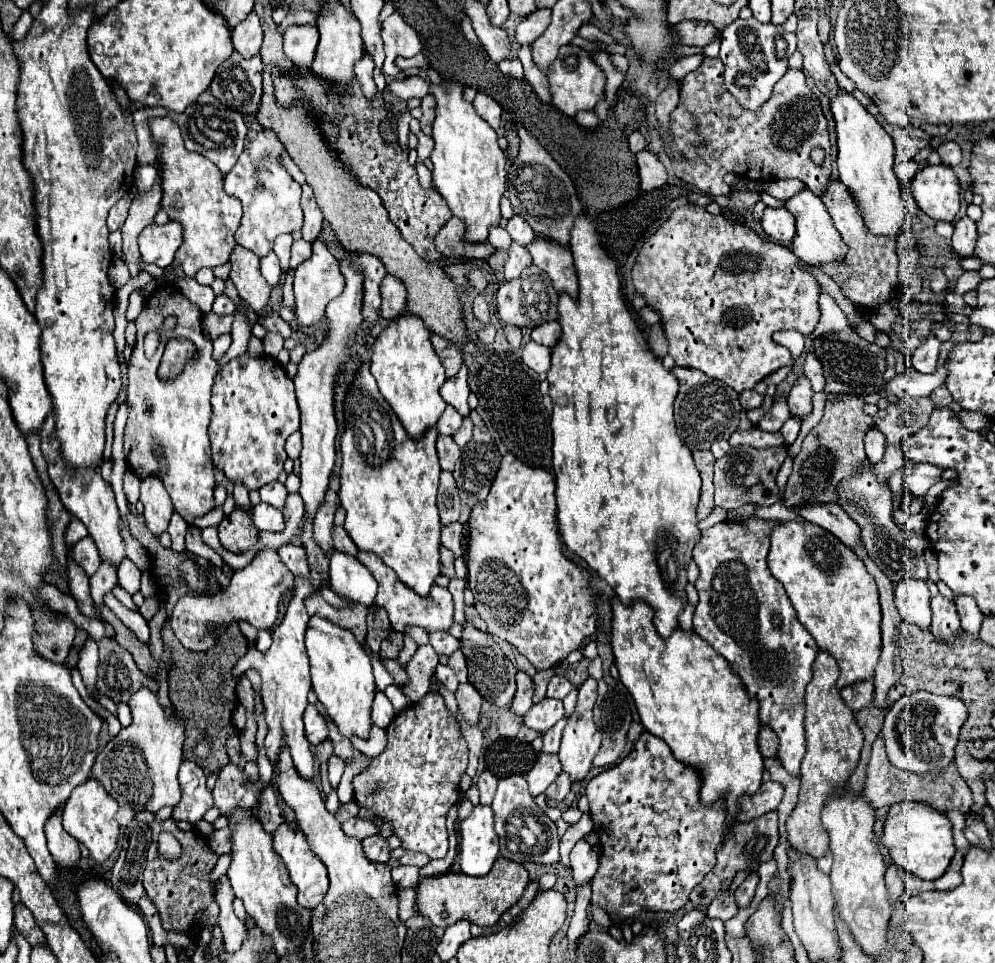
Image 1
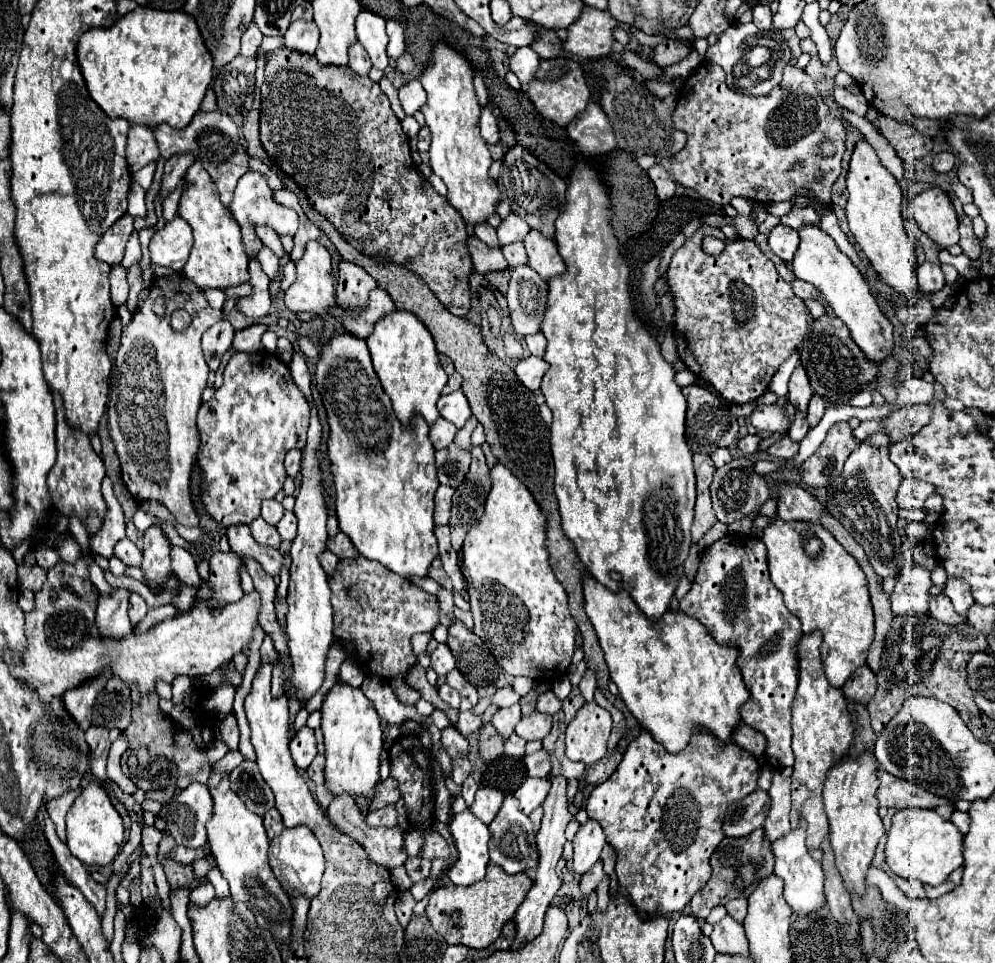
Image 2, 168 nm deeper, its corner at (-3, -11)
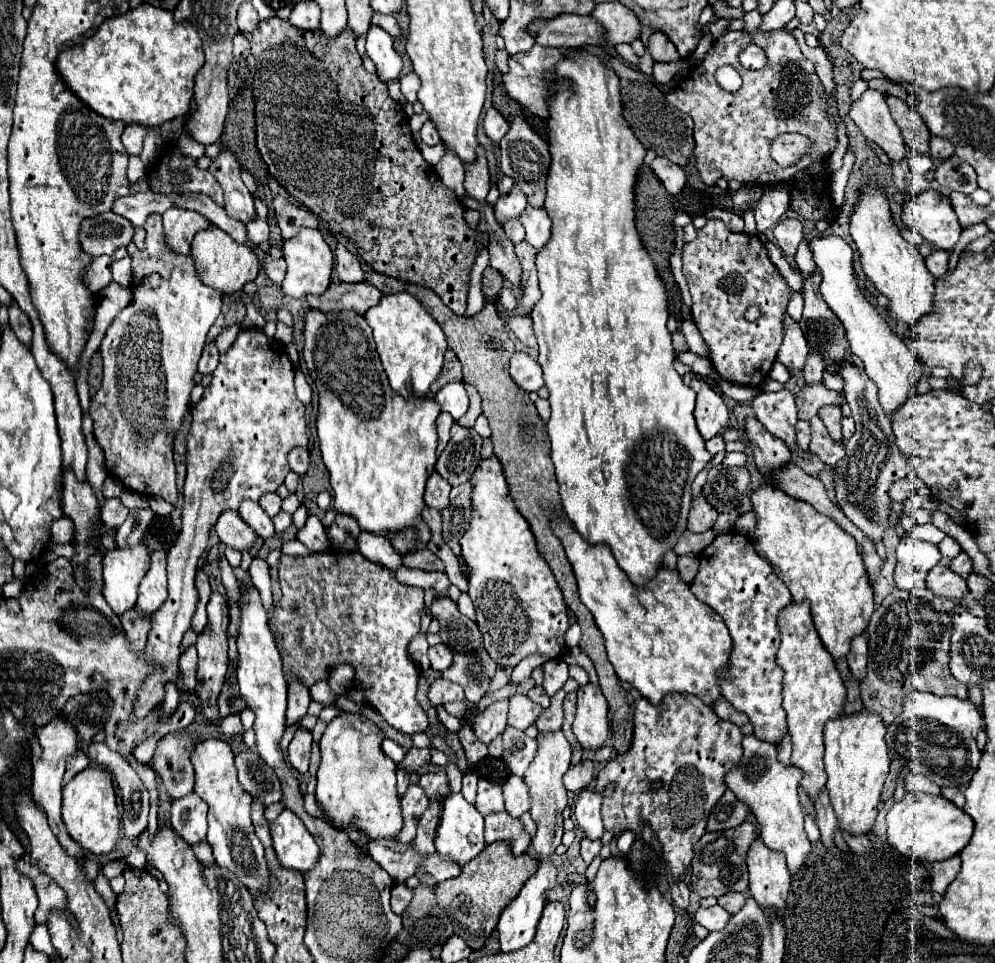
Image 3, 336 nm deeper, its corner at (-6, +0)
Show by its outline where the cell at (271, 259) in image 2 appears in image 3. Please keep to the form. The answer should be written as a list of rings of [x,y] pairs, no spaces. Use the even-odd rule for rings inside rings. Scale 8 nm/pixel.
[[[254,216],[254,218],[246,224],[246,228],[248,228],[248,236],[250,236],[252,242],[262,244],[262,242],[268,240],[268,224],[266,224],[264,218]]]

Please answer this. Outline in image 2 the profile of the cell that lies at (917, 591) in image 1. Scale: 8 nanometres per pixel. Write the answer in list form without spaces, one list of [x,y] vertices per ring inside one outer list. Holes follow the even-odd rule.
[[[909,563],[901,577],[897,579],[895,591],[891,593],[891,609],[893,615],[927,615],[929,609],[929,587],[931,587],[931,573],[917,563]]]

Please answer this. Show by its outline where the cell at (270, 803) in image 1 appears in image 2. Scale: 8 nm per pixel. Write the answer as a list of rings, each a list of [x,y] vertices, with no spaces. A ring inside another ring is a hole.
[[[273,807],[273,809],[269,809],[267,813],[265,813],[265,829],[267,829],[267,835],[269,835],[269,839],[275,839],[283,829],[285,829],[285,825],[283,825],[283,819],[279,817],[279,811]]]

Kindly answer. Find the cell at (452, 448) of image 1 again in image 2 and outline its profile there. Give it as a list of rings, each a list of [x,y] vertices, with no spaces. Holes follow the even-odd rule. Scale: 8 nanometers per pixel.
[[[455,443],[435,453],[437,459],[437,477],[439,483],[459,487],[465,479],[471,463],[471,453],[465,449],[459,449]]]

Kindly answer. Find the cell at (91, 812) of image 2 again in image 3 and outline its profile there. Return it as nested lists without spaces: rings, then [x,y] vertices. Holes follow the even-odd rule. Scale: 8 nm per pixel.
[[[86,768],[76,774],[62,790],[62,820],[68,834],[84,850],[92,854],[110,852],[120,838],[120,820],[116,808],[116,792],[112,786],[112,776],[102,768]]]

